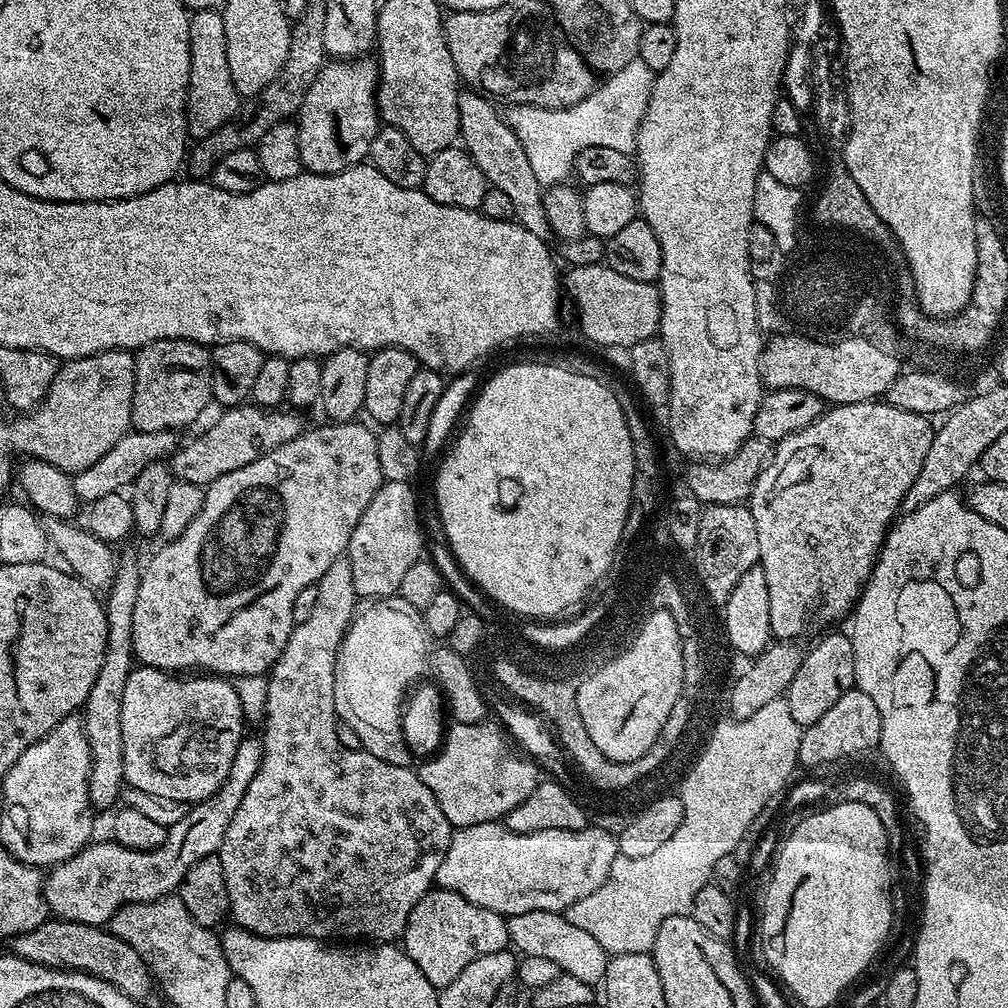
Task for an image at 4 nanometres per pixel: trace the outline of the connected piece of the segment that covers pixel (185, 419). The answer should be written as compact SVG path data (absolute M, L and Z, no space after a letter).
M155 340L135 353L136 377L132 403L132 428L137 432L171 432L192 424L212 399L212 354L205 345L189 340Z

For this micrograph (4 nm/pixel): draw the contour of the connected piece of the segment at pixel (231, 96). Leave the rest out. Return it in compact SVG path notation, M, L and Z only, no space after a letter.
M201 8L188 17L190 26L190 74L188 75L188 134L193 141L204 136L241 111L242 97L236 93L230 78L230 62L226 62L226 26L223 11Z

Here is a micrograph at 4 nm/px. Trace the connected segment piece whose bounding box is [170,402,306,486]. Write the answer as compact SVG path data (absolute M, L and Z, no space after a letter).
M251 402L224 408L221 416L213 422L212 428L196 436L188 445L177 447L170 457L170 467L176 480L207 486L213 484L222 474L230 474L286 442L294 442L306 430L306 423L299 411L265 410Z

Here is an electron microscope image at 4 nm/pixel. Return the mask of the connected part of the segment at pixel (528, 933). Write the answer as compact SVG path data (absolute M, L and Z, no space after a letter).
M534 910L509 916L507 922L508 938L517 953L534 958L547 958L549 962L557 964L561 972L574 974L574 978L593 986L603 981L610 954L588 931L581 930L574 926L574 922L565 918L563 912Z

